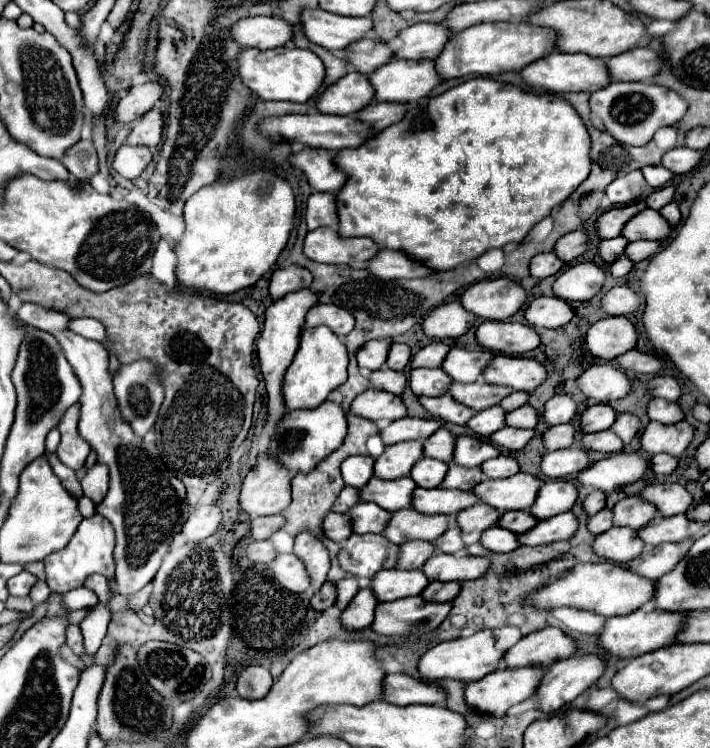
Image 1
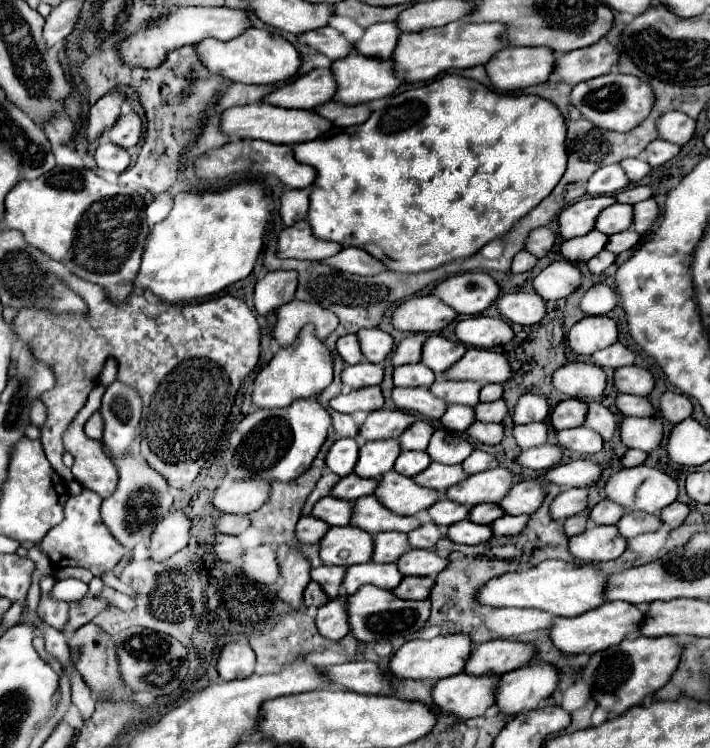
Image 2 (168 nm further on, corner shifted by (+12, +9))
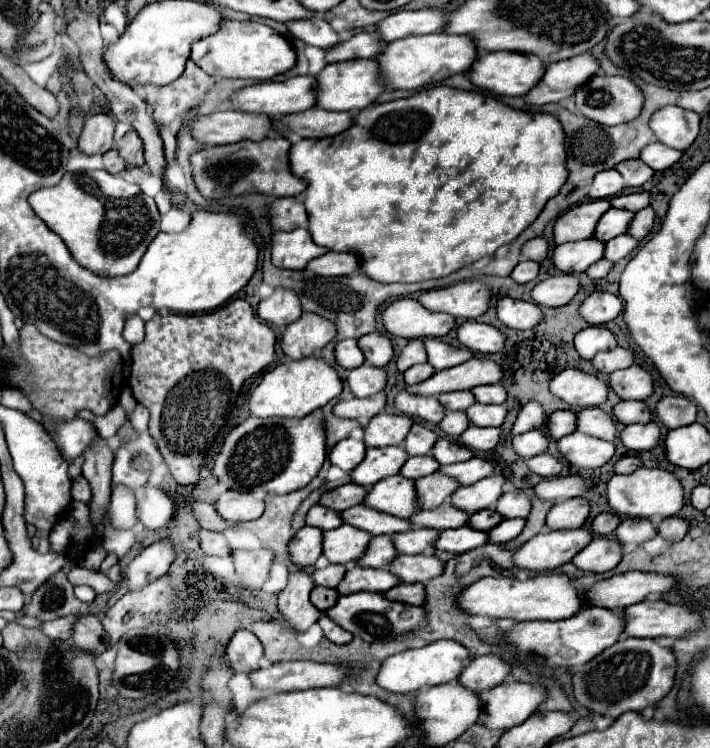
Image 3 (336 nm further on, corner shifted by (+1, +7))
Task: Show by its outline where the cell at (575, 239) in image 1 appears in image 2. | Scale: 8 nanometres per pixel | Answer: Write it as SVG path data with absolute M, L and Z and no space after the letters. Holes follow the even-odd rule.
M536 228L530 232L528 240L526 240L526 250L532 252L538 258L544 258L544 254L548 254L552 250L556 242L556 234L550 228Z

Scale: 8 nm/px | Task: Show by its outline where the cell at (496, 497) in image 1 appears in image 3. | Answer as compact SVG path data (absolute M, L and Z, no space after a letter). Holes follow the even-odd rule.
M491 474L471 486L459 486L455 494L451 496L451 504L467 514L485 510L485 508L495 508L495 502L503 494L505 478Z

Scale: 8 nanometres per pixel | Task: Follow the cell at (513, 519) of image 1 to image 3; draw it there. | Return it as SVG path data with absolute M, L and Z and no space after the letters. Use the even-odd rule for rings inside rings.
M481 510L481 512L475 512L475 514L469 516L467 526L475 528L475 530L489 532L489 530L491 530L493 526L497 526L501 520L503 520L503 516L497 514L495 510Z

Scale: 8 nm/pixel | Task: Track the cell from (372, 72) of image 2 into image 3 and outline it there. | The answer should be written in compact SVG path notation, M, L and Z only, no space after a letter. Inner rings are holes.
M345 60L327 64L317 78L317 106L323 110L363 110L375 102L375 98L385 90L379 84L377 62L373 60Z

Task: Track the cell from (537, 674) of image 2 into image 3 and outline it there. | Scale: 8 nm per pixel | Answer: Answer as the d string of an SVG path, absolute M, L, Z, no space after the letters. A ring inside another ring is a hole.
M503 682L487 694L479 694L481 700L481 722L491 730L509 730L519 726L533 714L545 700L543 686L523 682Z

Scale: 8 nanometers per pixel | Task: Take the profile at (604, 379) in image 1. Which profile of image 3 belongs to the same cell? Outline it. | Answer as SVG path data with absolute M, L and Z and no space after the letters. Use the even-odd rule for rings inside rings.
M565 368L551 380L551 392L575 410L603 404L607 400L607 390L609 386L595 374L577 368Z

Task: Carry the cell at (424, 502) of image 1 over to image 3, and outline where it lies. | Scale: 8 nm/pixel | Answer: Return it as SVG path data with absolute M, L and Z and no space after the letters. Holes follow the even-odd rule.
M395 474L379 480L371 488L371 492L367 492L367 496L363 498L363 504L391 516L409 518L413 512L417 512L415 498L417 494L415 494L413 480L403 478L401 474Z

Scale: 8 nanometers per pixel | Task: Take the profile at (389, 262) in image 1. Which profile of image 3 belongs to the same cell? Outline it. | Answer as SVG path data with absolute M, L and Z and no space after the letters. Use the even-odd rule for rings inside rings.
M327 252L315 260L311 260L305 270L311 270L319 276L347 276L359 270L359 260L351 252Z

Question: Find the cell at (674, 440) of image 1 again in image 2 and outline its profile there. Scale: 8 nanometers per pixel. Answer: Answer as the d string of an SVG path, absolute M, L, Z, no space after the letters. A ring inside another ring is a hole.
M660 416L652 418L624 418L620 424L620 438L624 446L638 448L644 452L656 450L664 436L664 424Z

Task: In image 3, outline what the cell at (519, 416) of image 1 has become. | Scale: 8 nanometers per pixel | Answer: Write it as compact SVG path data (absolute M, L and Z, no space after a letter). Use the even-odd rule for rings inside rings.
M473 404L465 410L469 422L473 426L479 427L500 427L505 420L505 414L507 414L507 408L505 404L499 404L499 406L487 406L487 404Z

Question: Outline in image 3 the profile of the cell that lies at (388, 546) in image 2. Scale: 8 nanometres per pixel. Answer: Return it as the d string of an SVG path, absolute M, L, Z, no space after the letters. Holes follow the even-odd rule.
M373 536L363 558L359 558L359 562L353 562L353 564L363 568L375 568L373 564L389 564L395 556L397 552L389 536Z

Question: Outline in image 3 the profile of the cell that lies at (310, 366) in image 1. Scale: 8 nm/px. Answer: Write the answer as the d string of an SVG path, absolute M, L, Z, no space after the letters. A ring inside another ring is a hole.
M311 356L297 362L285 362L269 370L251 394L249 412L251 416L257 418L271 418L271 416L303 418L339 394L341 394L341 380L337 372L325 360Z

